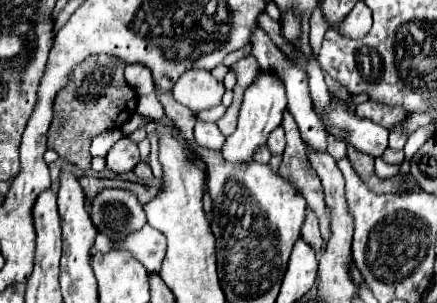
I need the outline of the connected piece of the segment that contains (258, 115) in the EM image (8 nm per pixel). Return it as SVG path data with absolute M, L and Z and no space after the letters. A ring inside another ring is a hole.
M262 71L258 79L246 89L244 93L244 103L240 109L240 119L238 119L238 129L226 137L226 143L222 147L222 155L230 163L250 163L256 155L256 151L266 145L266 139L274 127L280 125L282 113L286 109L286 93L282 83L276 79L276 75Z

